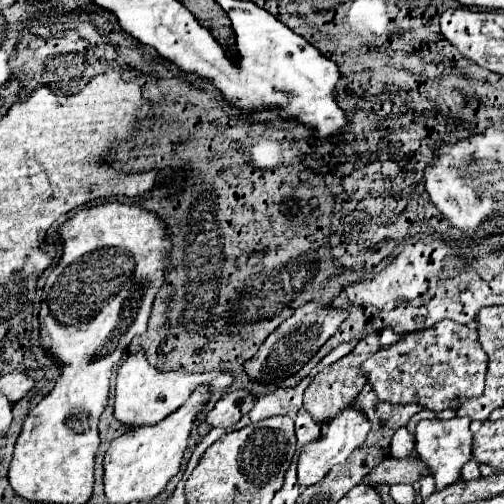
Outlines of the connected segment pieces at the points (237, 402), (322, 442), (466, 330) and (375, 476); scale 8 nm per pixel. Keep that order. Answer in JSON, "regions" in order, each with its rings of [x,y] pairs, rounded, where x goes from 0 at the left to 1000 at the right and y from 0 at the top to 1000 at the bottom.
{"regions":[[[[462,776],[446,780],[431,804],[411,819],[407,839],[419,847],[458,847],[466,843],[498,808],[506,804],[506,792],[490,776]]],[[[692,808],[681,819],[673,819],[661,835],[649,839],[649,851],[625,879],[613,879],[609,887],[601,887],[601,895],[593,903],[593,927],[589,927],[593,958],[605,966],[633,958],[633,950],[641,950],[641,942],[649,942],[649,935],[657,935],[669,923],[681,923],[685,911],[708,887],[716,887],[716,879],[728,871],[732,855],[736,855],[736,835],[728,831],[728,823],[720,823],[720,815]]],[[[883,633],[871,641],[871,649],[800,665],[772,692],[748,696],[720,720],[716,736],[728,744],[728,760],[752,784],[752,792],[768,800],[827,800],[855,815],[883,815],[883,812],[907,812],[927,792],[946,792],[958,780],[962,740],[966,740],[966,704],[954,692],[942,649],[911,645],[895,633]]],[[[768,907],[760,911],[752,923],[744,923],[724,950],[736,950],[736,962],[784,962],[784,958],[823,958],[835,942],[847,942],[847,927],[843,919],[835,919],[835,911],[823,907],[808,907],[808,911],[780,911]]]]}

